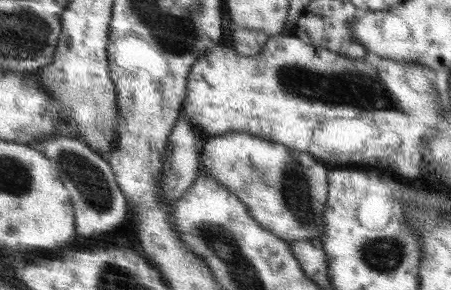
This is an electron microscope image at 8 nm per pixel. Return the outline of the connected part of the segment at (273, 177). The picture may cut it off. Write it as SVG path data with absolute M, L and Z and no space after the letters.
M246 132L207 136L202 141L200 172L212 174L238 196L258 224L287 241L308 241L319 246L324 237L329 171L312 154Z

